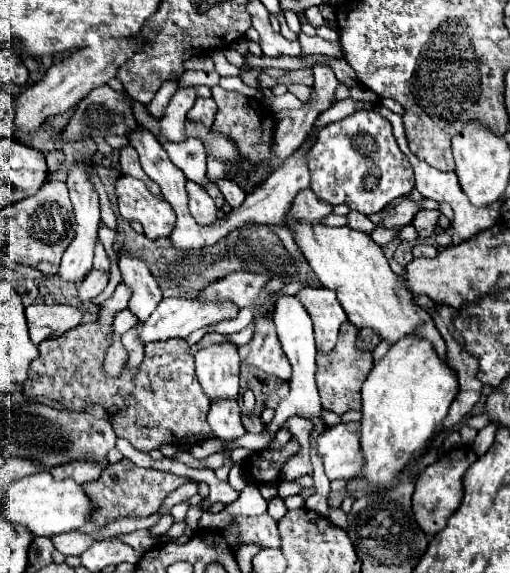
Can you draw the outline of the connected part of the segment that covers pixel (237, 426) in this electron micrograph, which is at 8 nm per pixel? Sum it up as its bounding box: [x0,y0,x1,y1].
[208,401,246,441]

